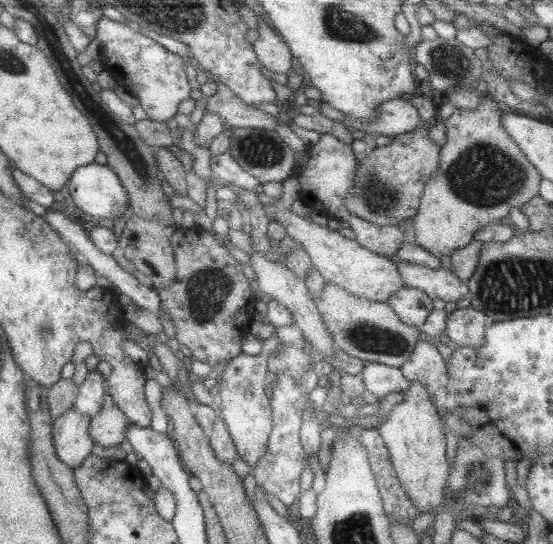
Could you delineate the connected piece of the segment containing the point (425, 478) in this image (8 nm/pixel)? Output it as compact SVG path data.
M409 381L402 396L403 401L389 410L384 421L376 429L389 453L389 459L403 491L406 491L408 499L423 514L434 510L443 501L449 473L445 458L444 432L438 423L440 415L422 384Z

